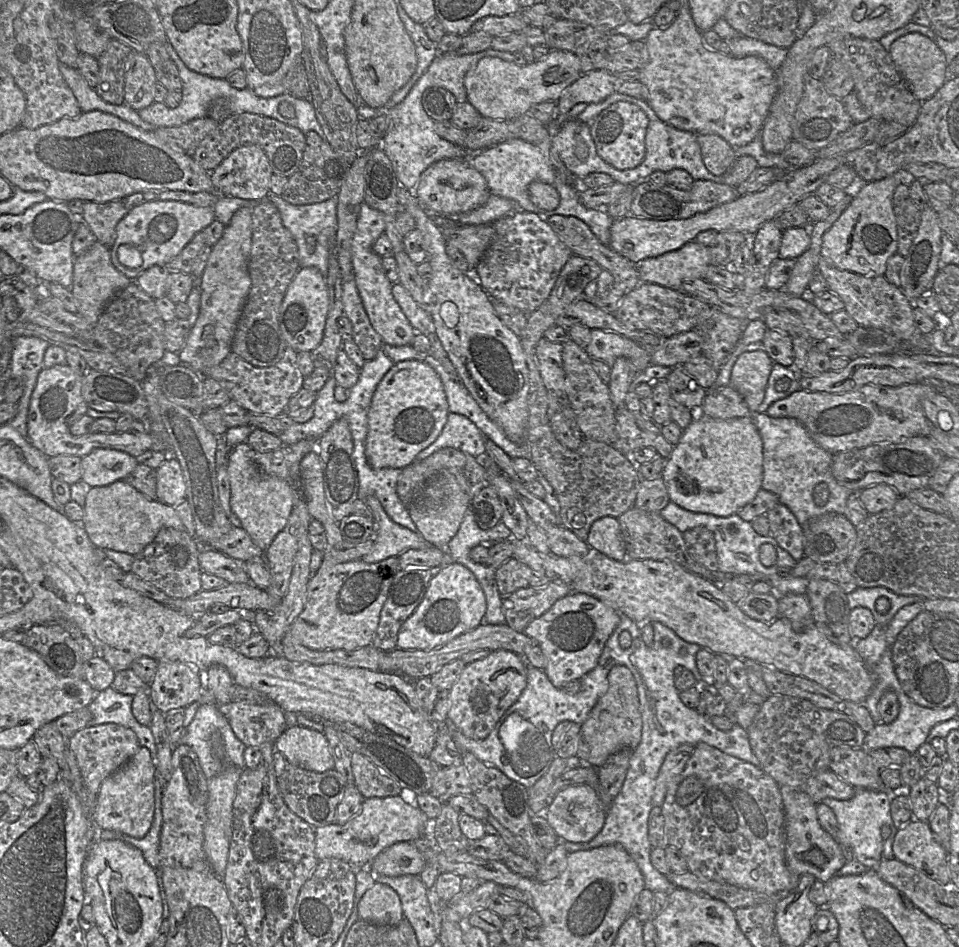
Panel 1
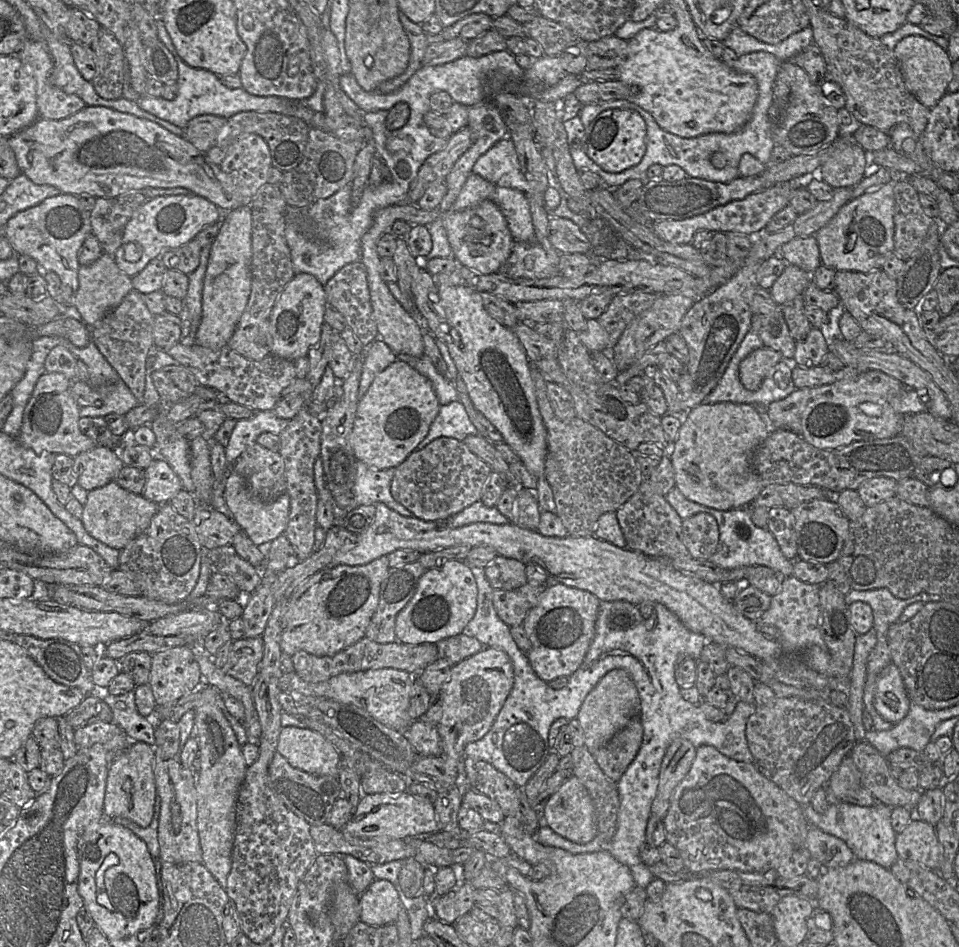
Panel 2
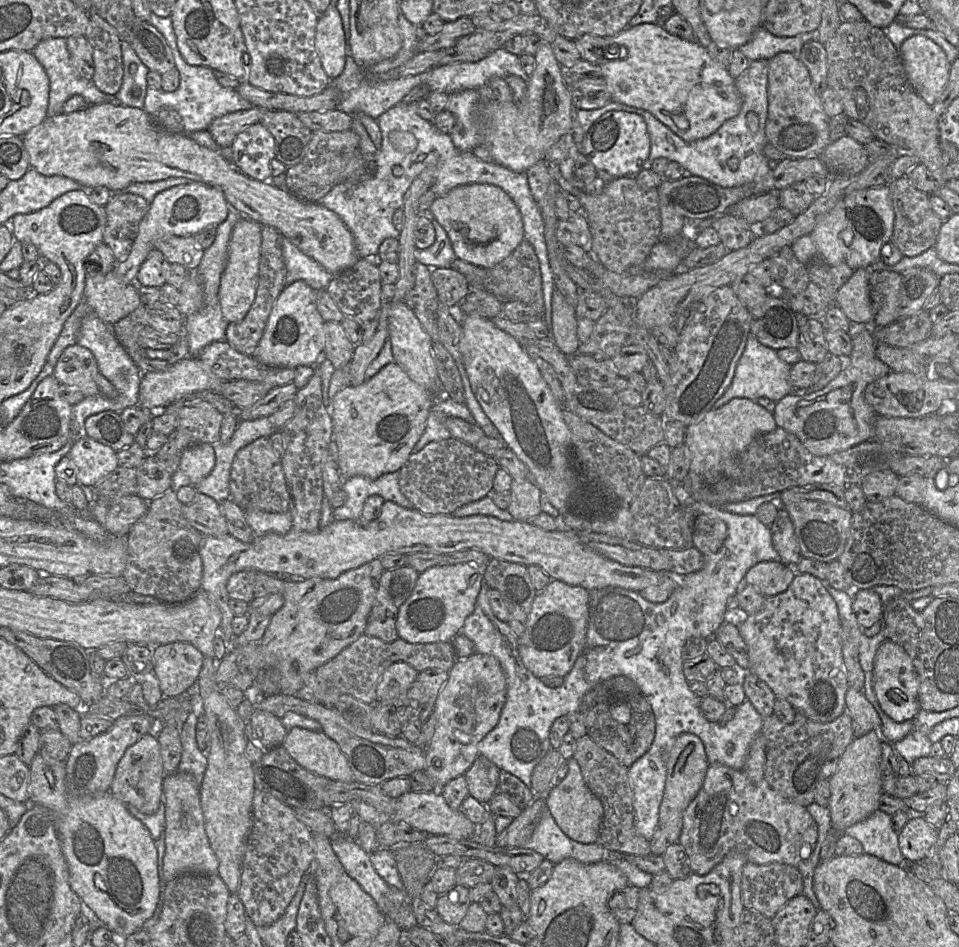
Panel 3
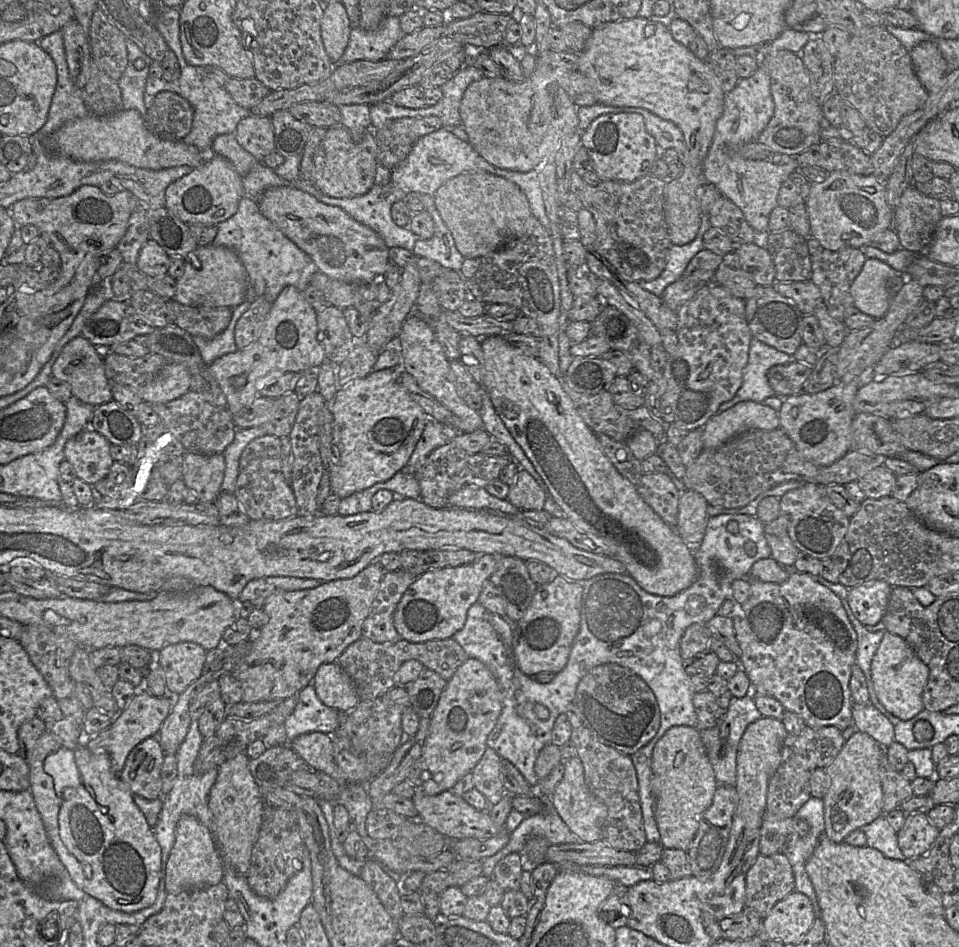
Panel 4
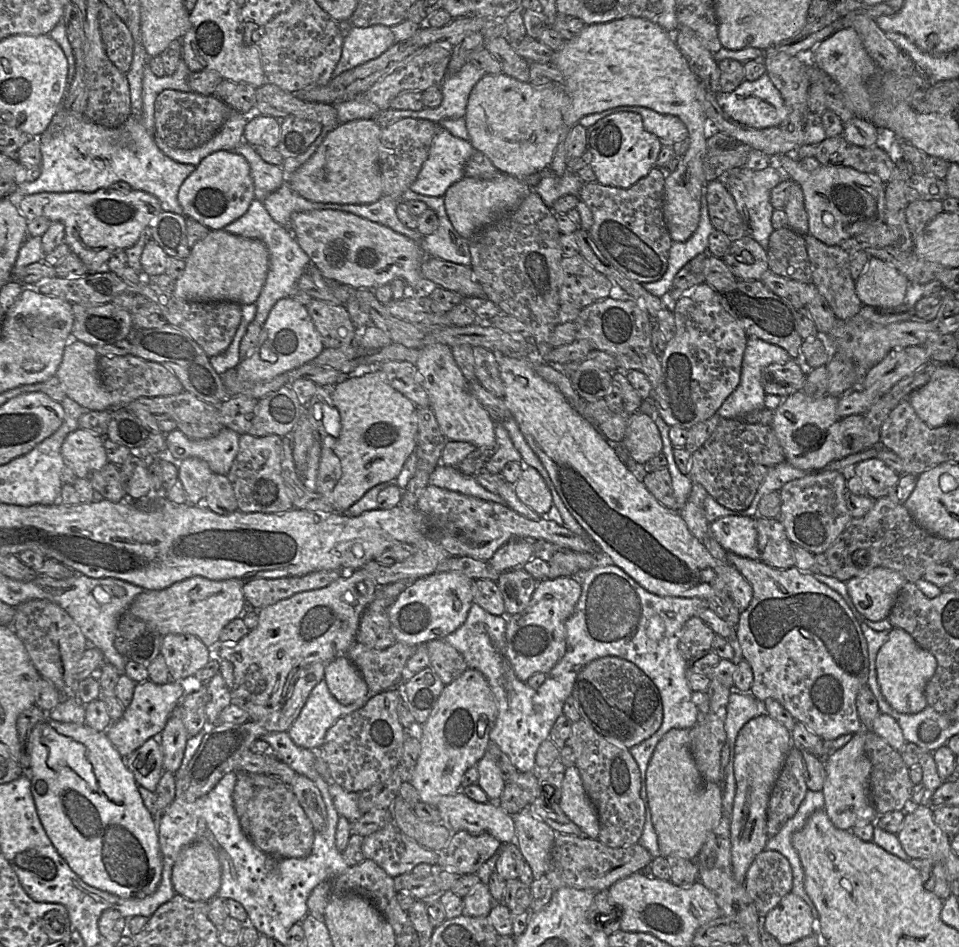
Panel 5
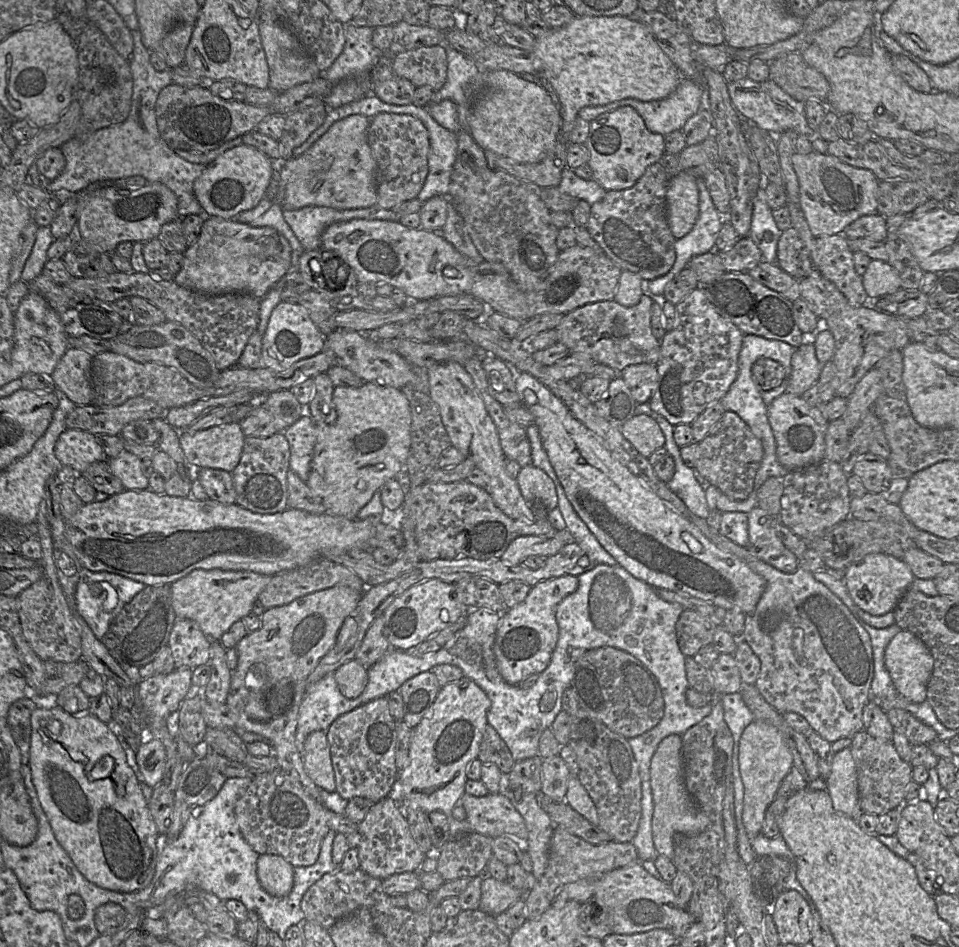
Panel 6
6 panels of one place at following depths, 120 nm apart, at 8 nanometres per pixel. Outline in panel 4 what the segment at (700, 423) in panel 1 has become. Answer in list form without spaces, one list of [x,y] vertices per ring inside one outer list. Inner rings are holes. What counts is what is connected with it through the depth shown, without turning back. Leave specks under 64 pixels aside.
[[[742,401],[713,415],[702,427],[703,448],[716,448],[752,429],[771,431],[779,428],[778,412],[754,401]]]

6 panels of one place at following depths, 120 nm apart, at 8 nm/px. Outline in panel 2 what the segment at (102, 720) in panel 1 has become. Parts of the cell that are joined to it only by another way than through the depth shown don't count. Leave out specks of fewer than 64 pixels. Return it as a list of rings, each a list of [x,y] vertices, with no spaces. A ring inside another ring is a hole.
[[[106,690],[101,694],[111,708],[111,723],[121,727],[131,741],[141,741],[155,746],[156,721],[139,714],[135,703],[135,690],[117,696],[109,694]]]

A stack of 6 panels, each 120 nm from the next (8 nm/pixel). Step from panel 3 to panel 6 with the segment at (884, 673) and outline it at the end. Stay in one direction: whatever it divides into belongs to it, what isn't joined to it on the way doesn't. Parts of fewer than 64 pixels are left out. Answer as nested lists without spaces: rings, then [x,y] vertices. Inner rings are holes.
[[[908,630],[898,632],[886,647],[885,666],[897,691],[907,700],[926,700],[934,658],[920,638]]]

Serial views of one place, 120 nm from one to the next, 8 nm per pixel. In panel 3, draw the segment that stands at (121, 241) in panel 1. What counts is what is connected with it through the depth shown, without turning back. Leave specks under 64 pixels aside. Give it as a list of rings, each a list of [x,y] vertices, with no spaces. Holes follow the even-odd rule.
[[[199,182],[175,186],[156,195],[150,204],[147,214],[139,224],[137,237],[135,238],[129,257],[117,263],[115,273],[118,278],[131,284],[135,281],[140,266],[145,261],[150,251],[155,249],[155,243],[166,235],[194,236],[208,226],[218,226],[228,217],[228,202],[224,193],[215,187]]]

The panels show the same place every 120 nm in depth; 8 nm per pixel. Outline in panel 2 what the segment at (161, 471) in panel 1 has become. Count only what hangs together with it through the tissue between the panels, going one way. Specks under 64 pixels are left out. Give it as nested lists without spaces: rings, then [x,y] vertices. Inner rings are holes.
[[[155,457],[145,469],[146,484],[142,495],[157,504],[168,503],[183,489],[182,481],[171,465]]]

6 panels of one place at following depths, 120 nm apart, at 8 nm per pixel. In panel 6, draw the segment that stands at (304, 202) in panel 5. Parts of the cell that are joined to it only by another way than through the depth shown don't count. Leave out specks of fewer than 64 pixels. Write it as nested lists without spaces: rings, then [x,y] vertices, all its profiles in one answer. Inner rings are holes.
[[[307,206],[295,210],[283,210],[283,218],[306,251],[321,248],[322,234],[333,223],[342,222],[339,209],[323,206]]]

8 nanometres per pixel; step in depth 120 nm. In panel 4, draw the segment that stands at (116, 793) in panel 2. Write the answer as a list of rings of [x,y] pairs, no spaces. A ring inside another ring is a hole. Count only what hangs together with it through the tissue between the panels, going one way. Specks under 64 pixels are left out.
[[[147,738],[129,753],[119,778],[133,795],[147,800],[161,797],[161,769],[165,753],[158,739]]]

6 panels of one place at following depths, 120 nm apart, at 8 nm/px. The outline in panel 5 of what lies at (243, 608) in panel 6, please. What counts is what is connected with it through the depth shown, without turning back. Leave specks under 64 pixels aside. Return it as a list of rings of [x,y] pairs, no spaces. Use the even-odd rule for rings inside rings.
[[[194,576],[162,590],[145,591],[133,600],[128,612],[162,636],[191,634],[198,637],[207,647],[215,649],[221,645],[220,633],[223,628],[243,614],[243,585],[244,582],[238,579],[216,581]]]

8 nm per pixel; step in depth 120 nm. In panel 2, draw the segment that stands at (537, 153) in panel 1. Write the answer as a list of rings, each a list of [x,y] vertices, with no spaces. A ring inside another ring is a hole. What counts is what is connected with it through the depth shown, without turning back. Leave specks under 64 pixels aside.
[[[509,136],[481,155],[474,163],[472,173],[495,185],[521,190],[527,197],[529,183],[521,172],[516,147]]]

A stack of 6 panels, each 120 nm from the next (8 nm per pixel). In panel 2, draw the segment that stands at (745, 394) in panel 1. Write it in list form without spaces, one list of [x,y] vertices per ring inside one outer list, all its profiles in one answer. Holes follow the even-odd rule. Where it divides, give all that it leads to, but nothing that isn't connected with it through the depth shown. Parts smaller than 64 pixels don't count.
[[[762,347],[754,350],[739,365],[742,385],[750,391],[758,390],[769,370],[782,360],[782,354],[770,348]]]

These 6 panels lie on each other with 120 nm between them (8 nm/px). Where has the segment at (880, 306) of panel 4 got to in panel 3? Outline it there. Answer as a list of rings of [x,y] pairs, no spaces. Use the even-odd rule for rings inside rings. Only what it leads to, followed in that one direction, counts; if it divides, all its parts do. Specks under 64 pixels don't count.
[[[859,268],[837,291],[837,305],[850,321],[872,325],[873,307],[869,289],[870,269]]]

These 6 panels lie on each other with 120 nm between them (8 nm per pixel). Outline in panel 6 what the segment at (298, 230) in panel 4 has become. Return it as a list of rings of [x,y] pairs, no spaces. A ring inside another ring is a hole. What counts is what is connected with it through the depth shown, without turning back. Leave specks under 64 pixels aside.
[[[352,219],[347,222],[337,222],[328,226],[321,237],[323,251],[332,251],[334,256],[341,258],[354,270],[358,282],[374,284],[387,283],[394,288],[400,288],[410,300],[424,300],[441,296],[469,294],[476,275],[476,264],[436,231],[423,228],[408,228],[399,221]],[[452,266],[458,271],[457,277],[446,277],[443,269]]]

